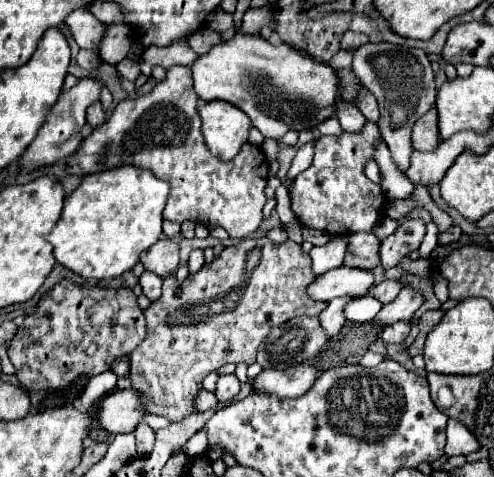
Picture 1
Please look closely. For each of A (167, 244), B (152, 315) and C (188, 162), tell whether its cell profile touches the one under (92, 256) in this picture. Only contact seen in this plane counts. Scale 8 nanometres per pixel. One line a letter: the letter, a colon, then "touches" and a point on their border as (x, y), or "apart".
A: touches (149, 247)
B: apart
C: touches (140, 169)

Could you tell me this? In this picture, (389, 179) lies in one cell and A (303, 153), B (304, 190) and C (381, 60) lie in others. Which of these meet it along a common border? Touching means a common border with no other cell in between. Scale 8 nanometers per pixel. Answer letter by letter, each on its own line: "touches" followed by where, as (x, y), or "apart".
A: apart
B: touches (374, 148)
C: touches (392, 157)

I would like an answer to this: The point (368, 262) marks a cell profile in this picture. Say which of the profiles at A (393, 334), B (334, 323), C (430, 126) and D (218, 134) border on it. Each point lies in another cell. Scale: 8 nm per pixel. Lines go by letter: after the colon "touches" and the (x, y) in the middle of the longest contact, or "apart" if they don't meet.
A: apart
B: apart
C: apart
D: apart

